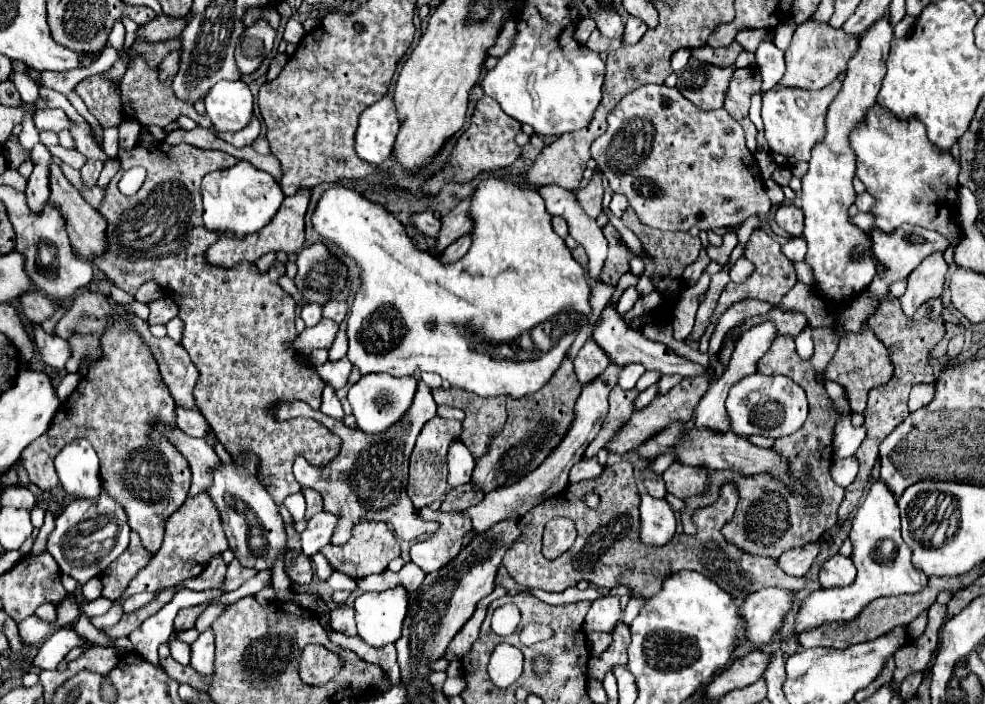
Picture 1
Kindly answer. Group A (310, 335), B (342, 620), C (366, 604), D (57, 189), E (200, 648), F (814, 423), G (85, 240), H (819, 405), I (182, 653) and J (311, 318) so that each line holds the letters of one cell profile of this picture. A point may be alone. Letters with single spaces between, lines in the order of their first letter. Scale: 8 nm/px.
A
B
C
D G
E
F H
I
J

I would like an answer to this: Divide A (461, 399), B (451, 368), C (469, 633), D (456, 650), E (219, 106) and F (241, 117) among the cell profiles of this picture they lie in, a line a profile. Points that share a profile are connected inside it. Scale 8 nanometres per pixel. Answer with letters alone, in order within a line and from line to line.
A
B
C D
E F

